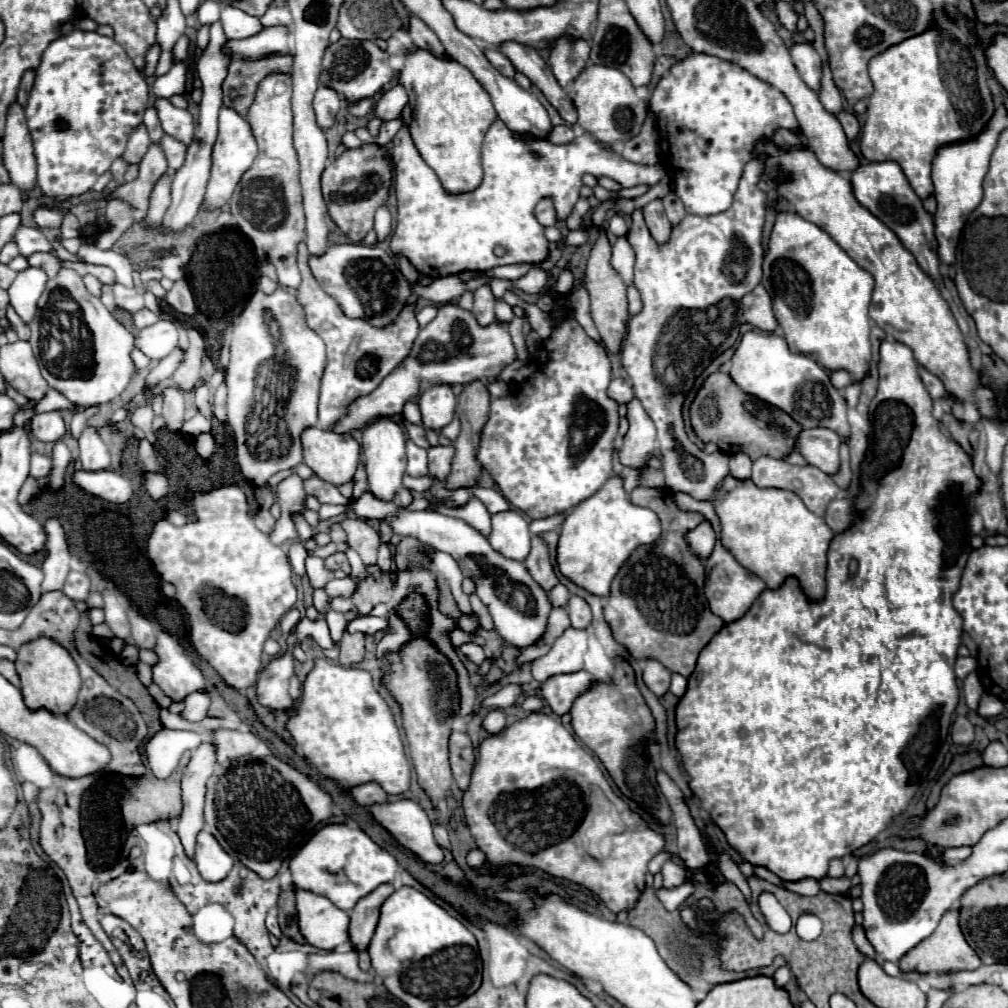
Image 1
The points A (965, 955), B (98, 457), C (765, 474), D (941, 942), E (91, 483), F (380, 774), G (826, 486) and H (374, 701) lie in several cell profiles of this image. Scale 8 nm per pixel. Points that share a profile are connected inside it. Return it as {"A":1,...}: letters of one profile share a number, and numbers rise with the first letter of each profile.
{"A":1,"B":2,"C":3,"D":1,"E":4,"F":5,"G":3,"H":5}

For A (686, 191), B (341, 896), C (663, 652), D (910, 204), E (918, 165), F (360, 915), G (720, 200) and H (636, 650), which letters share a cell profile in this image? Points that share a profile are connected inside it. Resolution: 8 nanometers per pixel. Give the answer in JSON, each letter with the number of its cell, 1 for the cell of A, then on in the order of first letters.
{"A":1,"B":2,"C":3,"D":4,"E":5,"F":6,"G":1,"H":3}

